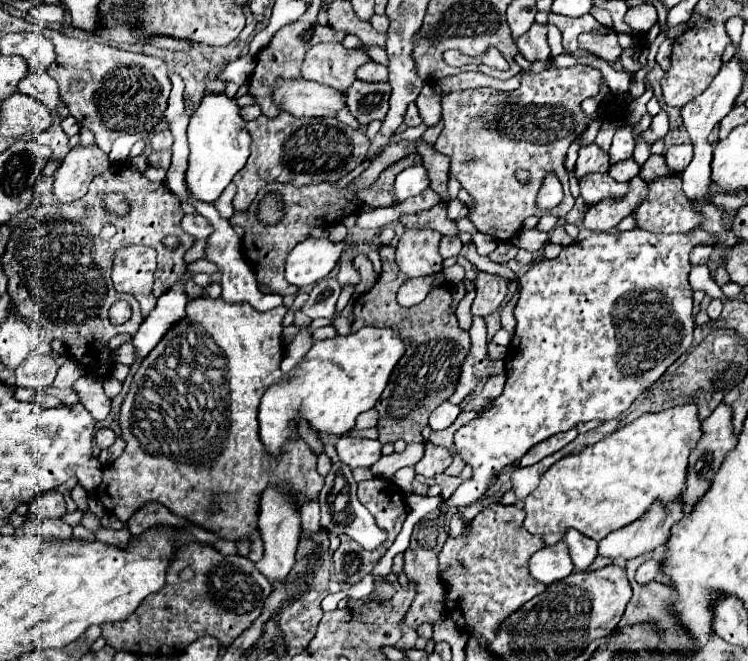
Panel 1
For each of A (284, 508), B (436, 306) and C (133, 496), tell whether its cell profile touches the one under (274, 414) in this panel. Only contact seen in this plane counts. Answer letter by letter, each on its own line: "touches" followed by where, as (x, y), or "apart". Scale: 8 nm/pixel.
A: apart
B: touches (399, 358)
C: touches (258, 425)

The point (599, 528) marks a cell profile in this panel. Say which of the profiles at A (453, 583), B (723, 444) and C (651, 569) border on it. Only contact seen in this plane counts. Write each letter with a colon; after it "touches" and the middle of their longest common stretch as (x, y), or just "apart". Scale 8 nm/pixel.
A: touches (527, 530)
B: touches (689, 456)
C: apart

